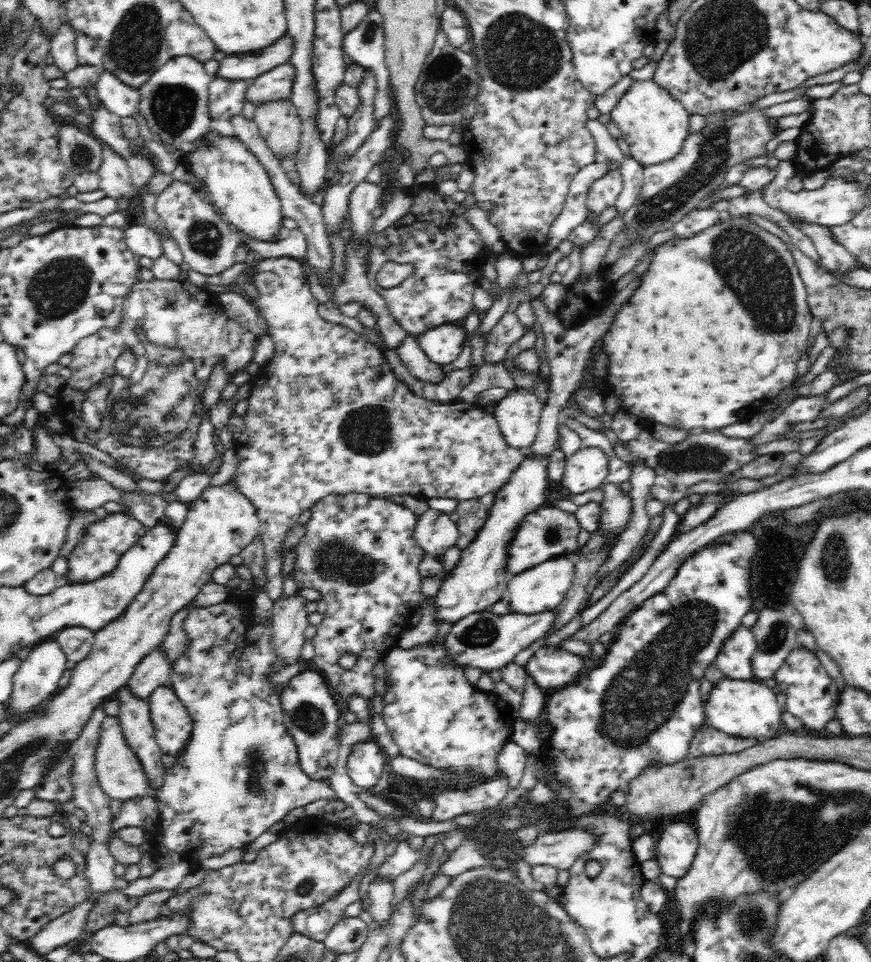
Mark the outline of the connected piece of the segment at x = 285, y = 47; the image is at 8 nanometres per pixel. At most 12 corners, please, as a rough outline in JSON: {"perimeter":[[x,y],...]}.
{"perimeter":[[286,34],[263,51],[228,55],[214,78],[250,82],[288,62]]}

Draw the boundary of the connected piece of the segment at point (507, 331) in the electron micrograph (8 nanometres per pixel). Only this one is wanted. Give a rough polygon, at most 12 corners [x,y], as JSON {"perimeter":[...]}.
{"perimeter":[[506,311],[487,334],[484,364],[504,362],[525,331]]}

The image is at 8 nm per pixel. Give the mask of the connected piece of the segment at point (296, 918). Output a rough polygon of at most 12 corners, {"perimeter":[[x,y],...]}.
{"perimeter":[[360,872],[318,908],[296,912],[294,932],[323,942],[359,900]]}

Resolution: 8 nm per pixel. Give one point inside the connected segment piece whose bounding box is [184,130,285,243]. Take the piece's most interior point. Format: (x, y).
(239, 186)

